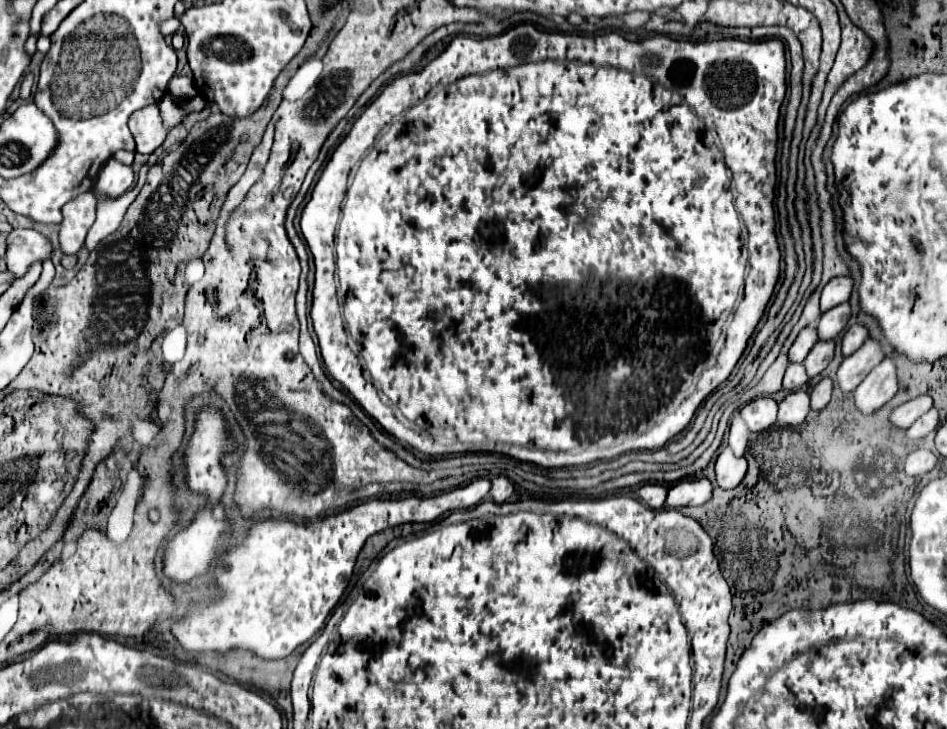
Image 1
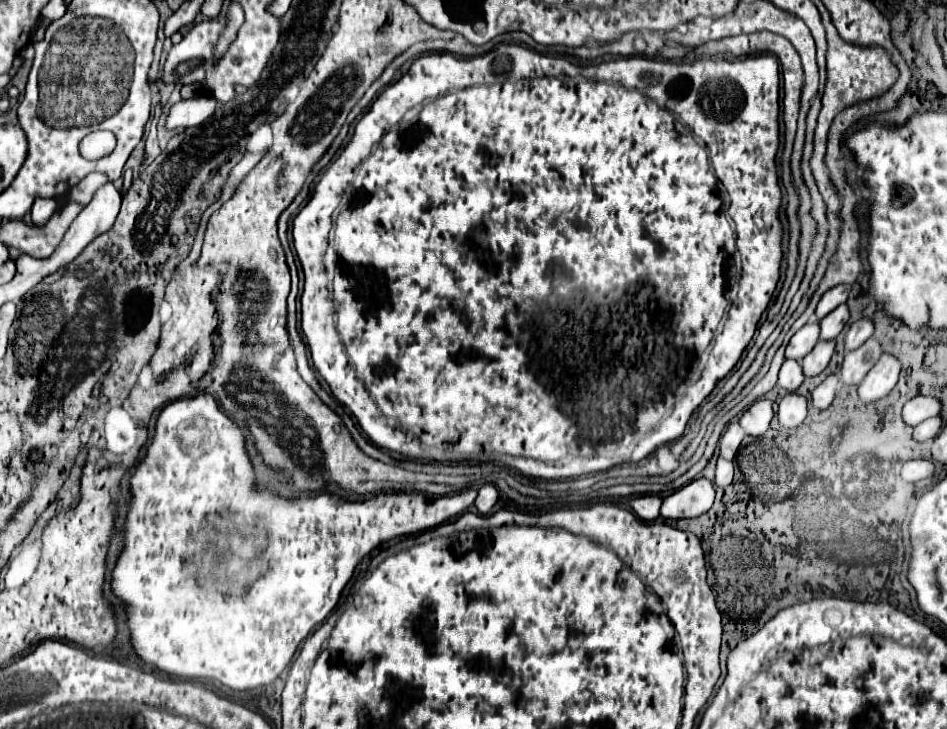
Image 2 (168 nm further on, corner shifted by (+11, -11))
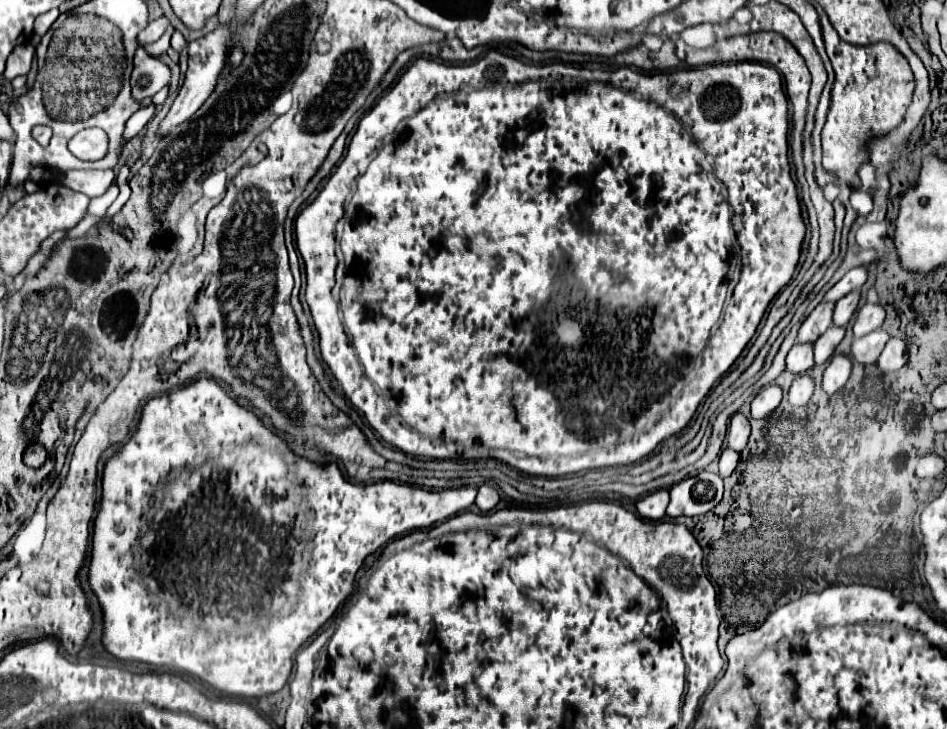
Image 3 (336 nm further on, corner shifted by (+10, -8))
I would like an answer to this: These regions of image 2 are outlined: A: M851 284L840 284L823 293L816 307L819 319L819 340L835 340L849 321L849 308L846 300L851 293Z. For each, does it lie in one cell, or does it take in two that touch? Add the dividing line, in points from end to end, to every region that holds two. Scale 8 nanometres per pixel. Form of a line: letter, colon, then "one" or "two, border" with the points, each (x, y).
A: two, border (845, 304), (839, 304), (819, 320)

